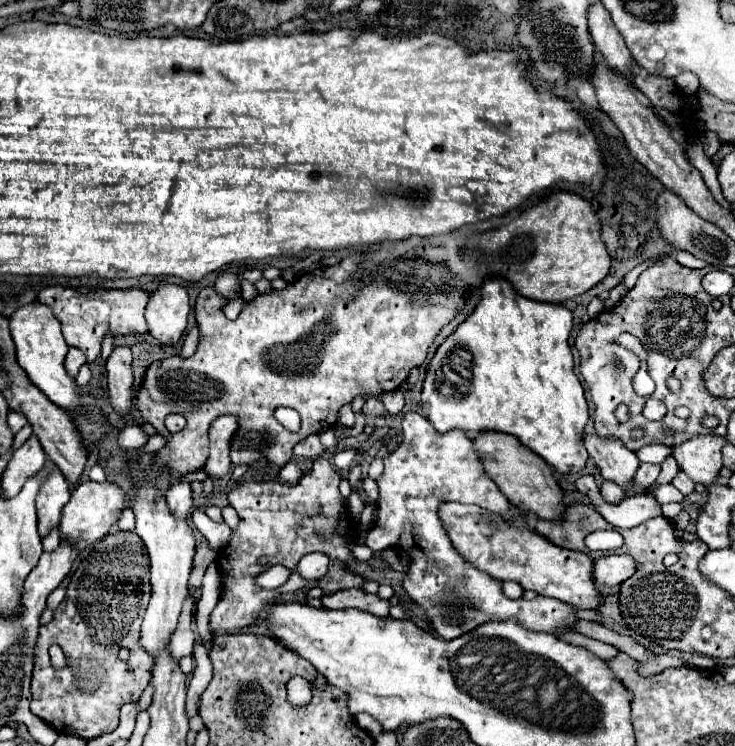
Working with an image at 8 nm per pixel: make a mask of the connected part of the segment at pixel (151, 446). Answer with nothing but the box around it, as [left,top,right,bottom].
[140,434,168,452]

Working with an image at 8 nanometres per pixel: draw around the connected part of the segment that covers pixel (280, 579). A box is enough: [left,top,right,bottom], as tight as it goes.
[256,566,290,590]

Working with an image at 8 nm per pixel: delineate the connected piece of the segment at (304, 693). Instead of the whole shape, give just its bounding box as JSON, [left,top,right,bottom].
[286,676,312,704]

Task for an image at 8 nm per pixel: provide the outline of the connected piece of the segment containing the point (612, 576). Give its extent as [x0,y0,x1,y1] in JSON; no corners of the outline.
[594,554,636,586]

